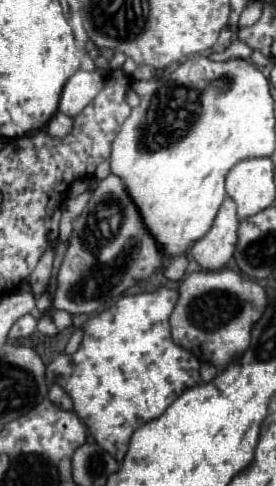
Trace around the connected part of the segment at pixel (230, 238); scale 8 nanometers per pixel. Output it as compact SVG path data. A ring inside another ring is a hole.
M225 198L211 230L193 244L191 256L203 270L225 268L237 246L239 218L235 214L235 202Z

